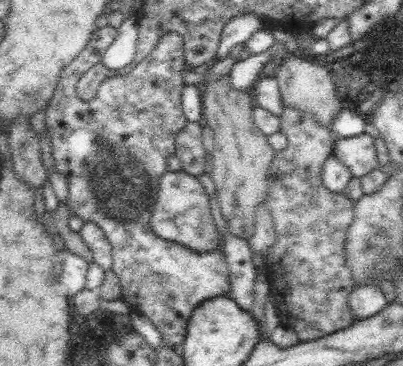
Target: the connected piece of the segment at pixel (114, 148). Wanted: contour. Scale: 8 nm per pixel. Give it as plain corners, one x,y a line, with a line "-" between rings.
109,24
102,28
96,27
95,31
92,33
91,39
89,39
89,43
82,49
82,52
74,59
74,61
71,61
71,63
69,63
69,65
63,69
53,98
48,102
48,105
44,110
46,114
46,131
48,131
49,135
51,136
55,167
57,171
61,173
61,175
65,175
65,177
68,179
69,202
67,207
69,208
70,213
72,213
73,216
80,218
84,223
97,223
97,225
103,229
103,233
105,233
107,239
109,239
109,243
112,245
112,270
120,281
120,285
122,287
122,299
127,301
127,303
130,303
134,311
143,313
145,317
151,320
151,323
153,323
153,325
157,328
157,331
159,331
159,333
162,335
163,346
171,346
174,349
180,349
181,345
184,343
184,339
187,333
187,324
189,323
189,318
191,317
193,310
205,300
209,300
218,295
227,295
229,288
231,288
231,285
229,285
229,267
227,267
227,263
225,263
225,255
222,248
211,252
199,253
177,242
161,239
161,237
159,237
152,230
150,224
150,218
152,217
154,206
157,201
157,193
159,193
160,179
164,173
167,173
168,171
167,163
169,163
169,157
175,154
175,141
187,123
187,118
182,111
181,102
181,95
184,87
182,72
186,67
185,47
180,38
175,39
175,37
173,37
173,33
167,33
167,37
159,39
157,43
157,49
161,49
161,47
165,49
165,53
161,53
161,63
165,65
165,71
161,71
161,74
155,73
155,75
153,75
153,73
149,73
149,67
151,68
154,66
144,66
144,61
142,61
135,67
135,69
132,69
129,74
124,76
119,75
116,77
116,79
113,79
107,84
102,85
98,90
98,95
94,99
91,99
91,101
82,101
78,97
76,91
78,80
88,71
89,68
92,68
98,62
101,62
102,55
105,53
105,51
107,51
107,48
109,45
111,45
115,37
115,27
112,27

